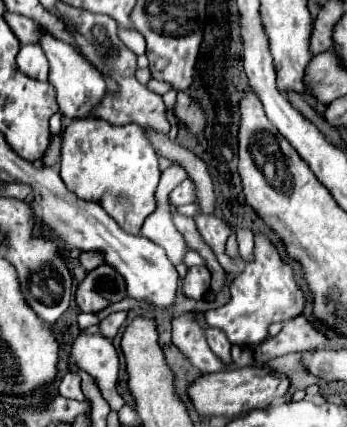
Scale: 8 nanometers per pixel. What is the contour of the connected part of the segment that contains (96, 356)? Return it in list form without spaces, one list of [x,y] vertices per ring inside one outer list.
[[[88,333],[78,335],[72,343],[68,363],[88,373],[96,381],[102,397],[108,401],[112,411],[120,411],[124,407],[124,399],[116,391],[118,365],[120,365],[118,353],[110,339]]]

